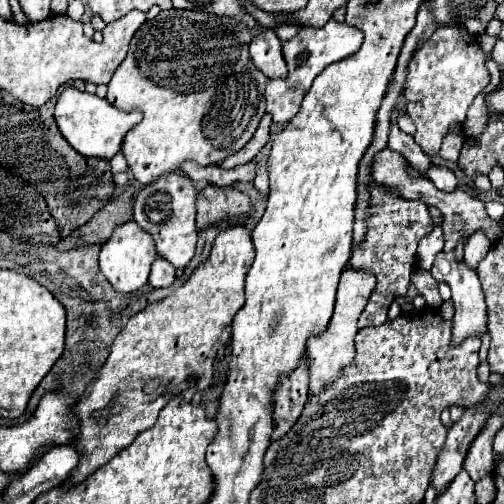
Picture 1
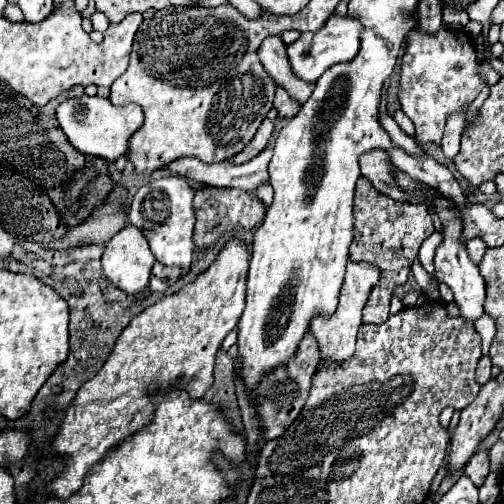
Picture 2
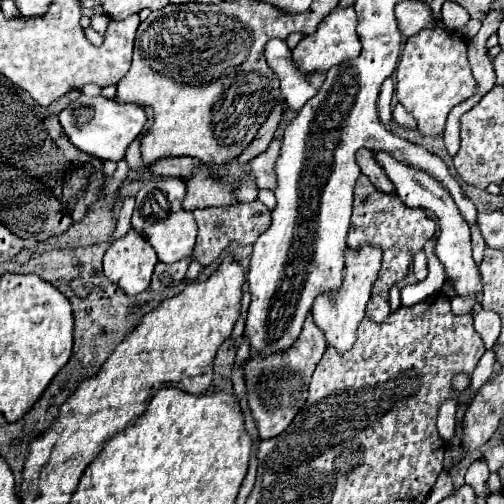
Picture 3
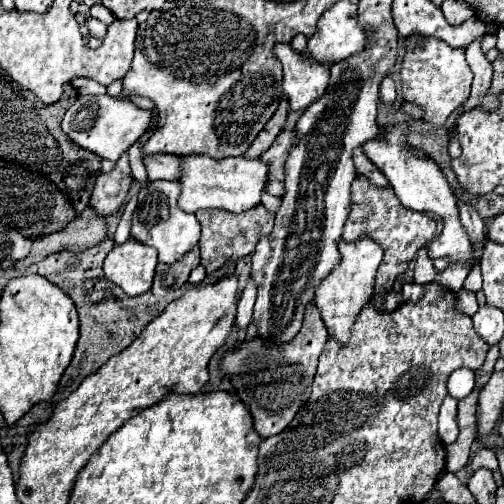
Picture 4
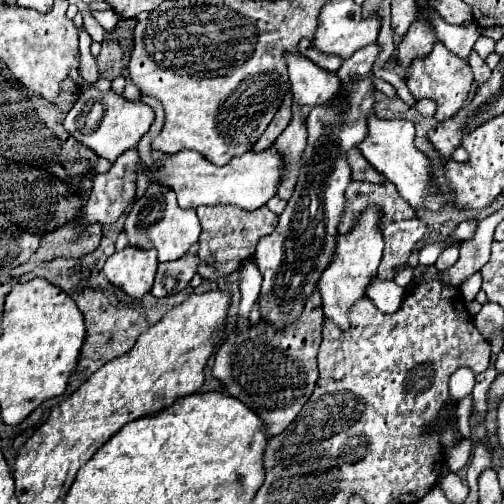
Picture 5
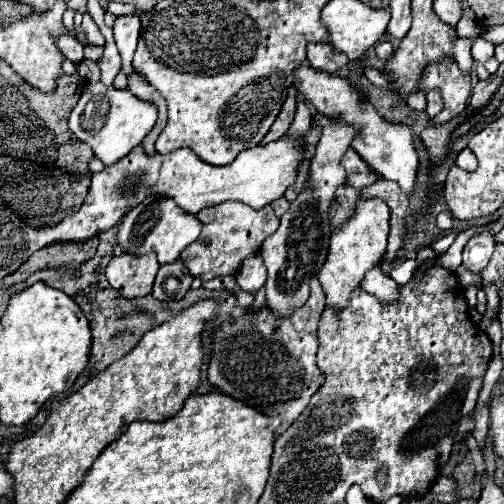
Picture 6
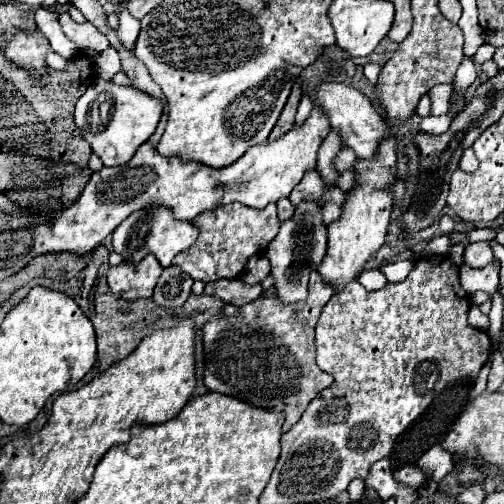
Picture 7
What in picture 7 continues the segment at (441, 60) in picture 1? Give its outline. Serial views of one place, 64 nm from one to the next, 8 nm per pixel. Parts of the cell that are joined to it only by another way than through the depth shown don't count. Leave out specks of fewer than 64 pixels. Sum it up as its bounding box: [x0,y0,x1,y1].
[420,114,452,134]

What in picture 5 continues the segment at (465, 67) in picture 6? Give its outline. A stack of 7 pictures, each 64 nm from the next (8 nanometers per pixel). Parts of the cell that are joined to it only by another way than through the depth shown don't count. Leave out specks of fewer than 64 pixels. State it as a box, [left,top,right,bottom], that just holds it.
[430,10,480,62]

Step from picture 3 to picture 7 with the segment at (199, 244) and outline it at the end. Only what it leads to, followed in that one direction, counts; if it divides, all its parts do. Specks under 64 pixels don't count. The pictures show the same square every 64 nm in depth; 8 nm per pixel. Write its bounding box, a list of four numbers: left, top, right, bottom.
[172,202,280,284]

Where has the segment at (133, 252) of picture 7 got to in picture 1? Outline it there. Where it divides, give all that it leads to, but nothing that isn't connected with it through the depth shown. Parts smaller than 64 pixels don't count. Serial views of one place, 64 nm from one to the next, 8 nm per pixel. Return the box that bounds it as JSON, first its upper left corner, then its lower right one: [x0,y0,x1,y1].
[134,172,196,268]

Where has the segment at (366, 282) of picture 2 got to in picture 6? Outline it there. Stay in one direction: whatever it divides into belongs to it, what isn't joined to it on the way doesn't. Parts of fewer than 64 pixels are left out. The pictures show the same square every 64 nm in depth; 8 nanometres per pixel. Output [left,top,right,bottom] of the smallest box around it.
[318,198,390,308]

